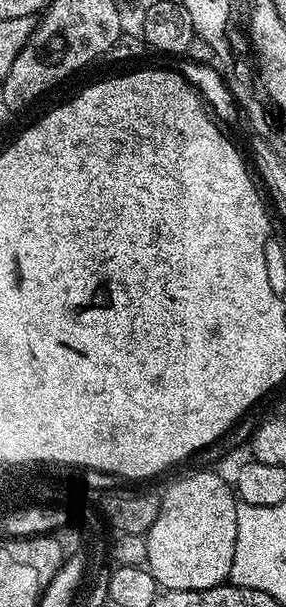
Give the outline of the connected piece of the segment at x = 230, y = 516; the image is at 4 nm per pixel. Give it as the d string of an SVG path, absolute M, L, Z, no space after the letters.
M212 469L197 470L194 474L189 474L186 478L181 478L178 482L173 482L169 486L169 491L164 491L161 500L161 511L159 516L155 516L155 524L151 524L148 534L145 535L145 543L147 544L147 568L153 573L153 579L157 581L158 587L165 590L206 590L212 586L222 585L228 579L231 572L231 560L235 556L235 536L237 535L237 504L238 497L234 487L229 486L217 474L212 474Z

